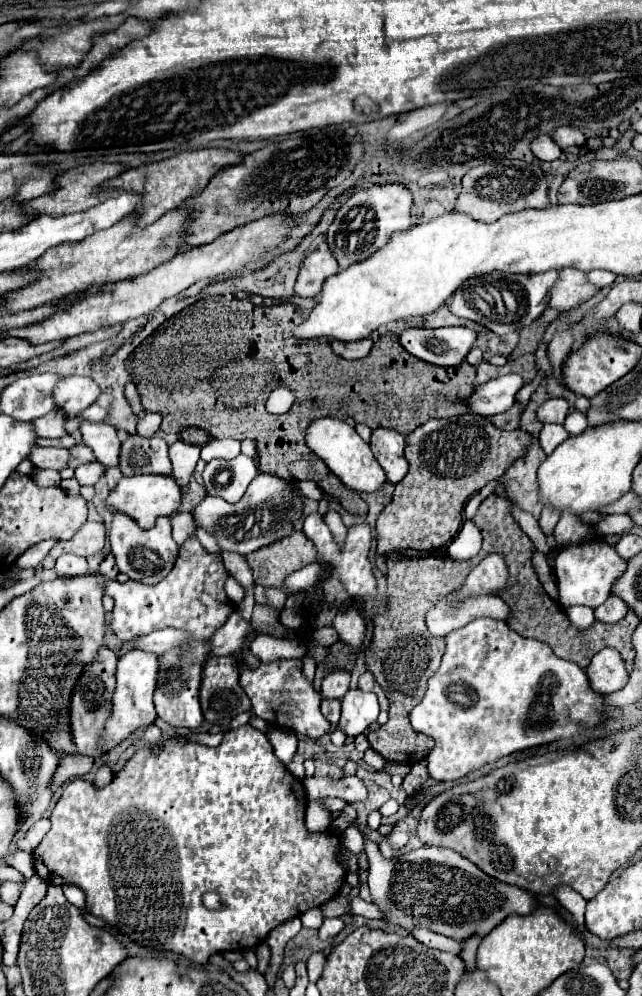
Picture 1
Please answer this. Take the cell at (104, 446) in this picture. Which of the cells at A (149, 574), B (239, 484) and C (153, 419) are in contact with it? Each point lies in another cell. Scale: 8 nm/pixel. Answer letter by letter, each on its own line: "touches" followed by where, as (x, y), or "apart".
A: apart
B: apart
C: apart

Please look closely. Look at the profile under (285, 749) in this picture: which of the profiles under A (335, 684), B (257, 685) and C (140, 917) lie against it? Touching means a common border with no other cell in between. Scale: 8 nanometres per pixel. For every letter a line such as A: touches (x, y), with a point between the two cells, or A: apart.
A: apart
B: touches (287, 728)
C: touches (274, 752)

